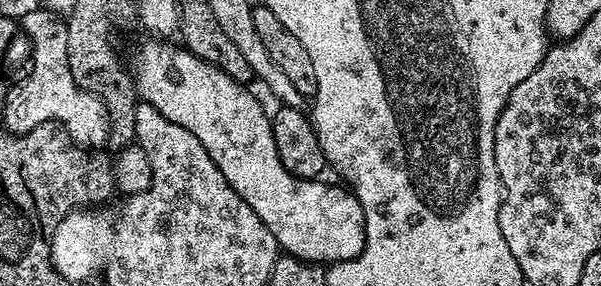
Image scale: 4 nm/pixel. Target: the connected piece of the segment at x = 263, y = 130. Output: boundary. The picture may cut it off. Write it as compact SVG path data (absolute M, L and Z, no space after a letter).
M173 41L149 42L153 43L145 43L137 51L135 82L138 96L144 102L155 105L155 109L159 109L159 113L163 113L163 117L167 117L167 121L175 121L175 125L183 125L183 129L187 129L187 133L195 133L195 137L199 137L199 145L203 145L203 149L207 149L207 153L213 158L215 165L219 165L219 173L223 173L223 177L227 177L231 189L235 189L235 193L239 193L239 197L243 197L243 201L247 201L247 205L251 205L251 209L255 209L259 221L263 221L263 225L267 225L267 229L271 229L278 248L286 255L293 255L296 259L301 259L305 263L315 263L318 265L332 265L334 263L342 263L348 259L354 259L365 244L365 218L363 217L363 209L352 191L341 185L336 187L333 183L321 183L325 181L322 181L320 178L297 179L288 171L283 165L283 161L279 161L279 151L275 149L275 137L273 136L273 124L270 116L267 114L267 111L265 115L260 101L248 91L250 89L248 86L237 83L230 75L223 73L215 65L195 57L191 52L186 51L184 46L177 44L176 47Z

